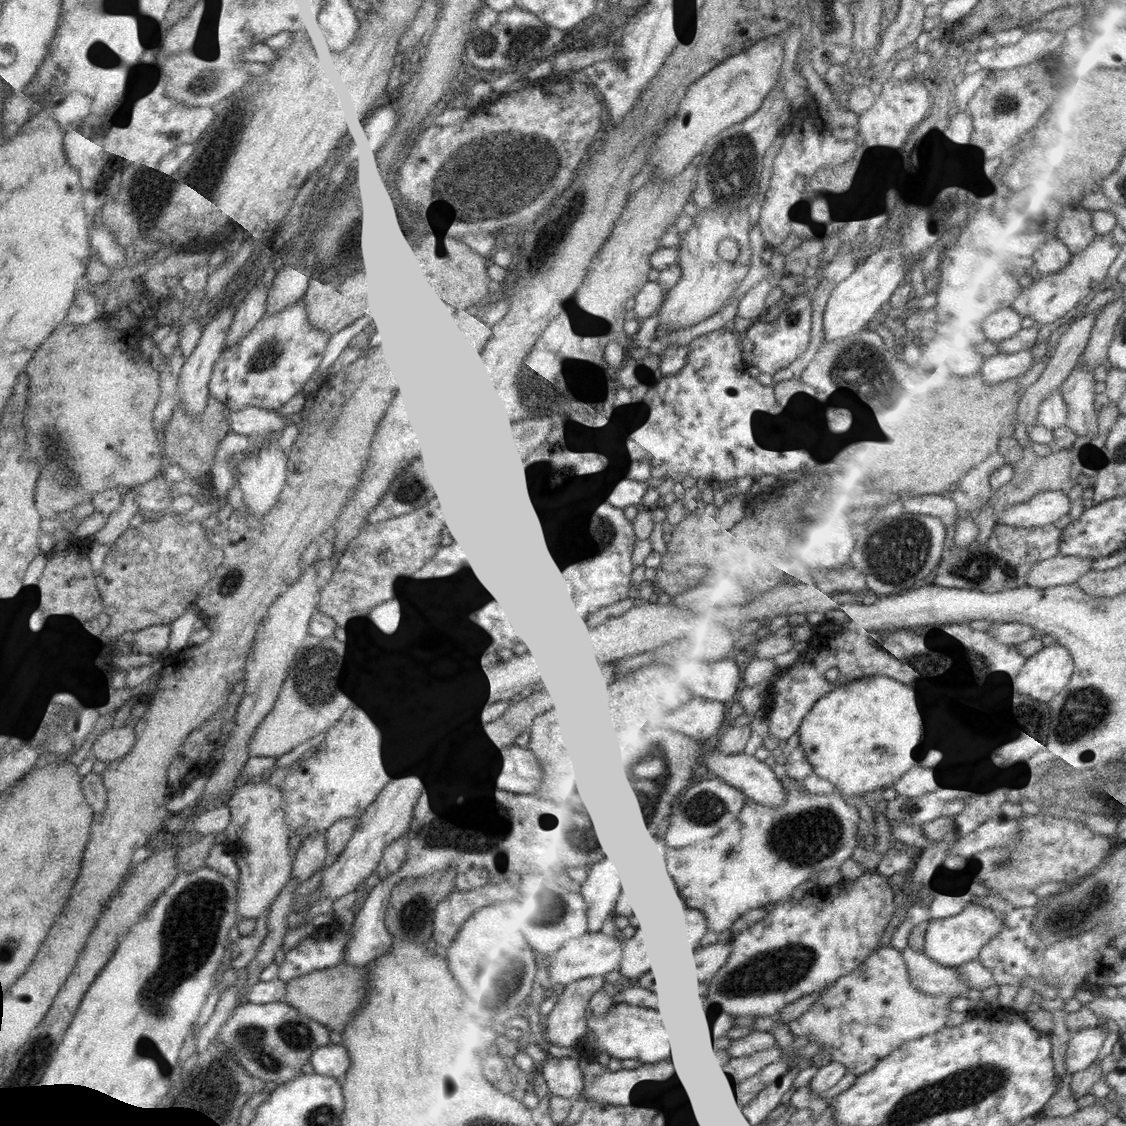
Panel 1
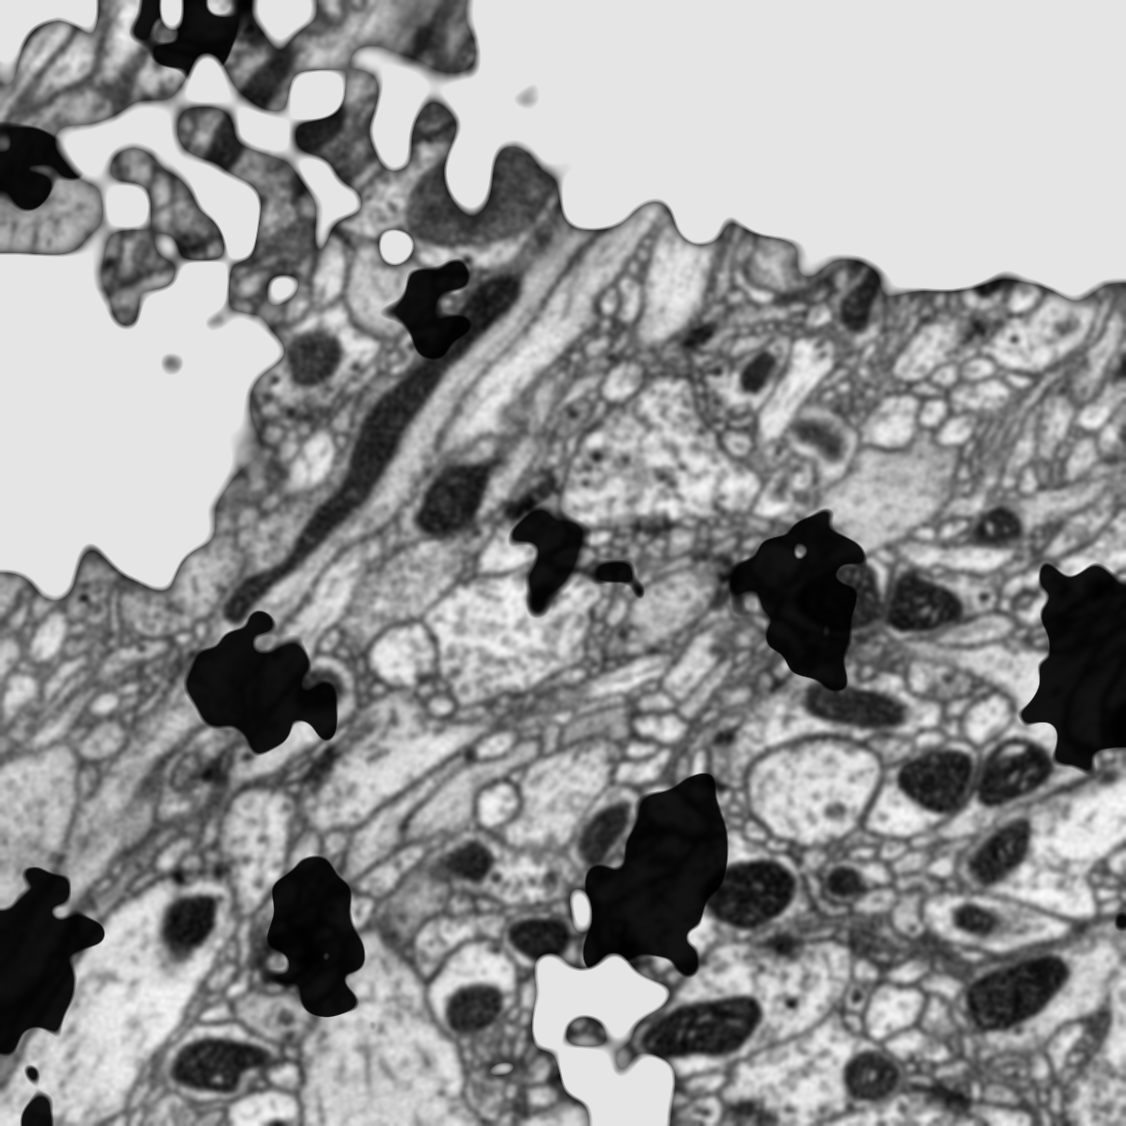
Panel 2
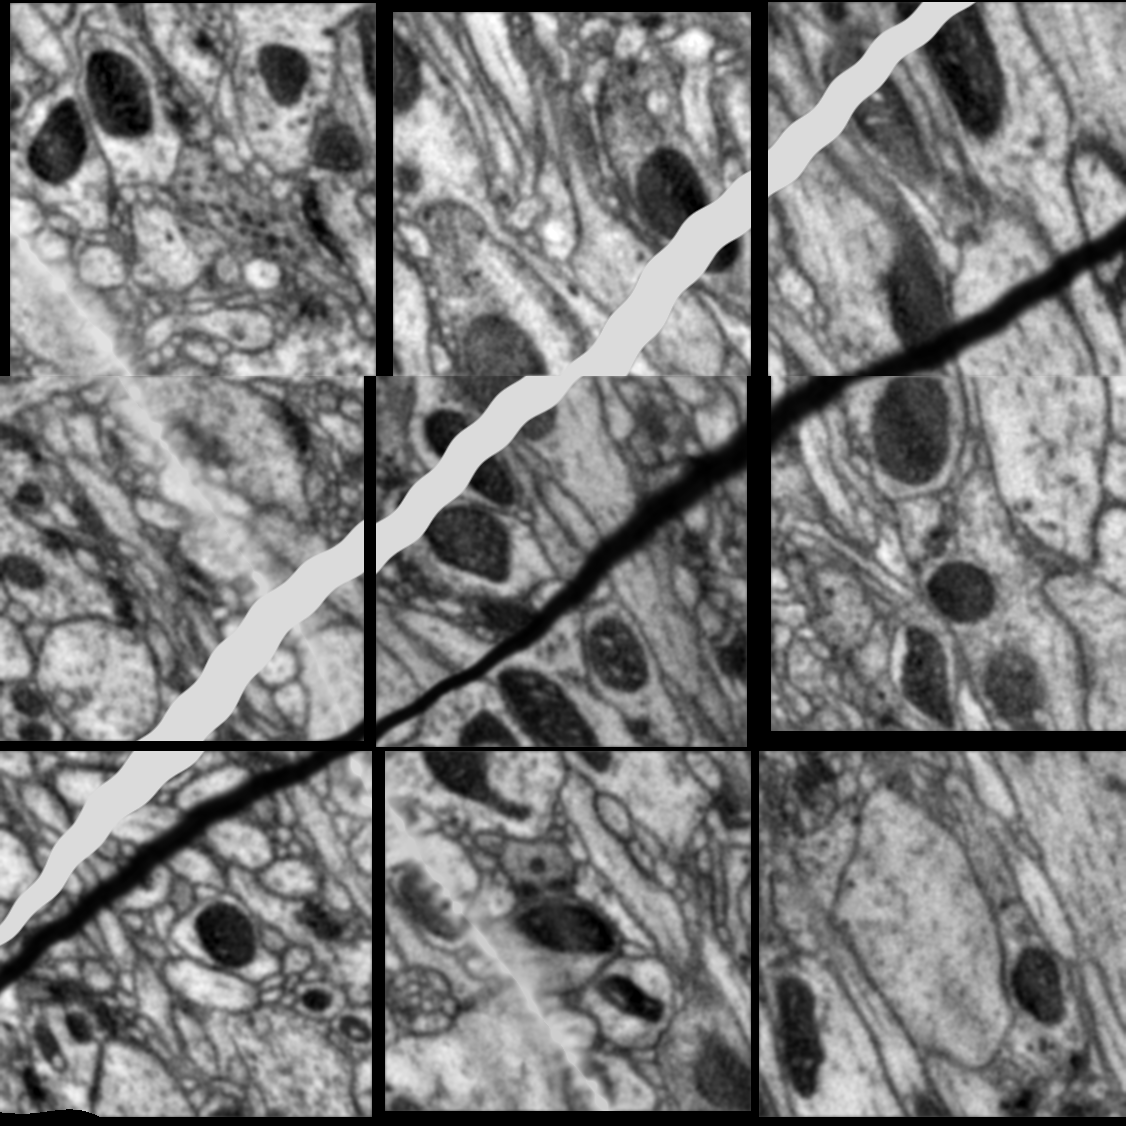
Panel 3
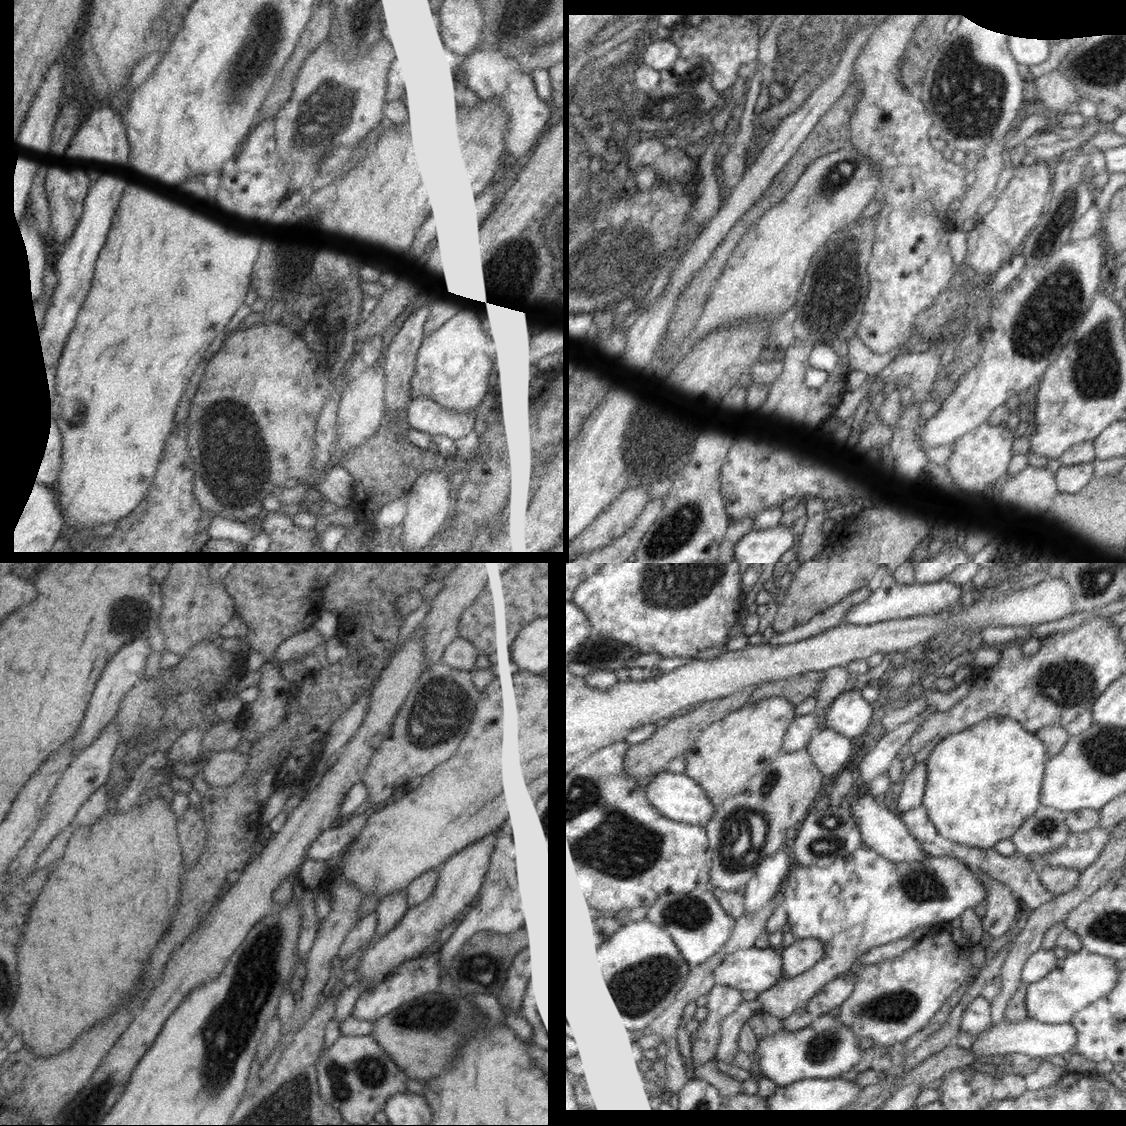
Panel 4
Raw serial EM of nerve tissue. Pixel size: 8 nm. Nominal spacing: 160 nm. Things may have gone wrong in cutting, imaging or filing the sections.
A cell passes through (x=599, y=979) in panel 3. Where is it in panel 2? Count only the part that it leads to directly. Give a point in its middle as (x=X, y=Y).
(x=213, y=1062)

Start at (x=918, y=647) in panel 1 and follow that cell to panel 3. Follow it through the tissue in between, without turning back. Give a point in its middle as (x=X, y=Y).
(x=36, y=567)

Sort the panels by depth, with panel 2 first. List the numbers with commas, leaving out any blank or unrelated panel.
2, 1, 4, 3

